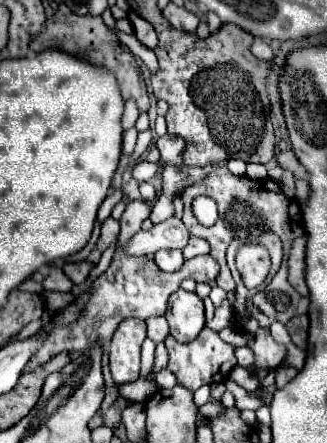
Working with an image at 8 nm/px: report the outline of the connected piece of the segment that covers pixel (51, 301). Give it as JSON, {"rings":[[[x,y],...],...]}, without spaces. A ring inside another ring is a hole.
{"rings":[[[44,291],[42,299],[46,301],[46,309],[60,311],[66,305],[70,305],[70,301],[74,301],[74,295],[72,293],[58,293],[58,291]]]}

